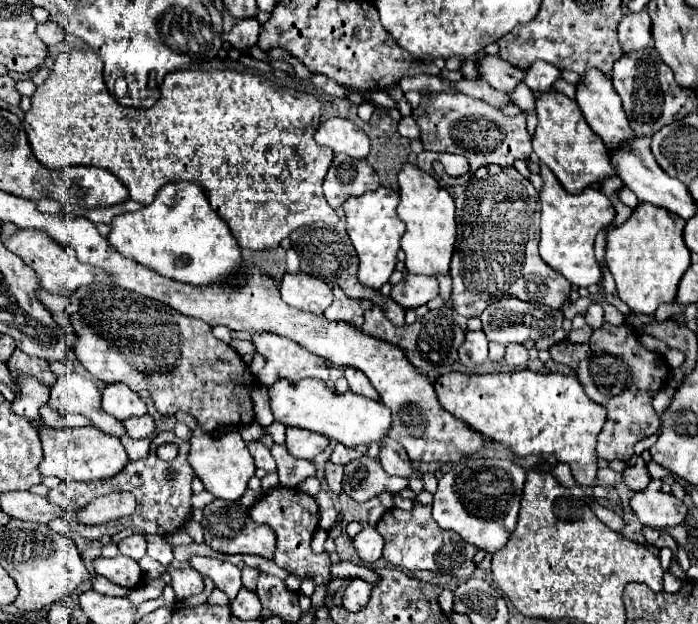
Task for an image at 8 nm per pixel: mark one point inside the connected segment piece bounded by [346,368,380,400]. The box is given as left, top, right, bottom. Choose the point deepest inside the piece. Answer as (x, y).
(358, 382)

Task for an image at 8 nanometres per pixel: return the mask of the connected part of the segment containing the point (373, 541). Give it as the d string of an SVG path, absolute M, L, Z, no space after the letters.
M364 526L362 532L358 532L352 538L352 544L354 544L354 550L356 550L358 558L366 564L372 564L382 556L384 538L378 534L378 530L374 526Z

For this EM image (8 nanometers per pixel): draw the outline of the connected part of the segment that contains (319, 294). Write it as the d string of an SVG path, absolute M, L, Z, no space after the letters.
M284 274L280 294L288 306L316 316L322 316L334 298L330 284L310 274Z

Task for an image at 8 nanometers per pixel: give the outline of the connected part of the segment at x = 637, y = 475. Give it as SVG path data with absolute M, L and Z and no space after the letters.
M636 456L636 464L634 464L634 458L628 462L628 468L622 472L622 478L624 478L624 484L634 492L640 492L648 486L650 474L646 470L646 462L642 460L642 456Z

